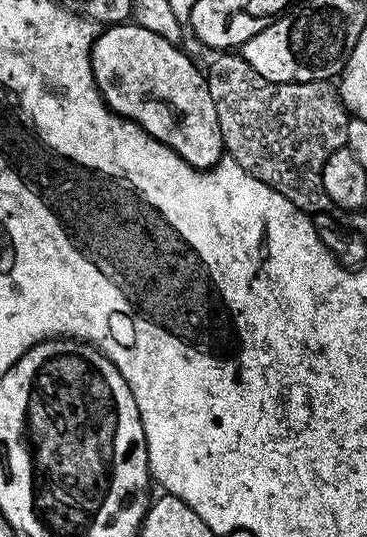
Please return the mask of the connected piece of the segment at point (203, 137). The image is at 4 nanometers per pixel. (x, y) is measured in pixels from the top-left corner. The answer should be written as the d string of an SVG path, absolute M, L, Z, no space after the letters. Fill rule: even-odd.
M111 24L95 36L90 49L94 82L113 113L137 123L192 167L211 169L224 155L216 103L208 91L207 74L202 74L178 47L139 25Z

